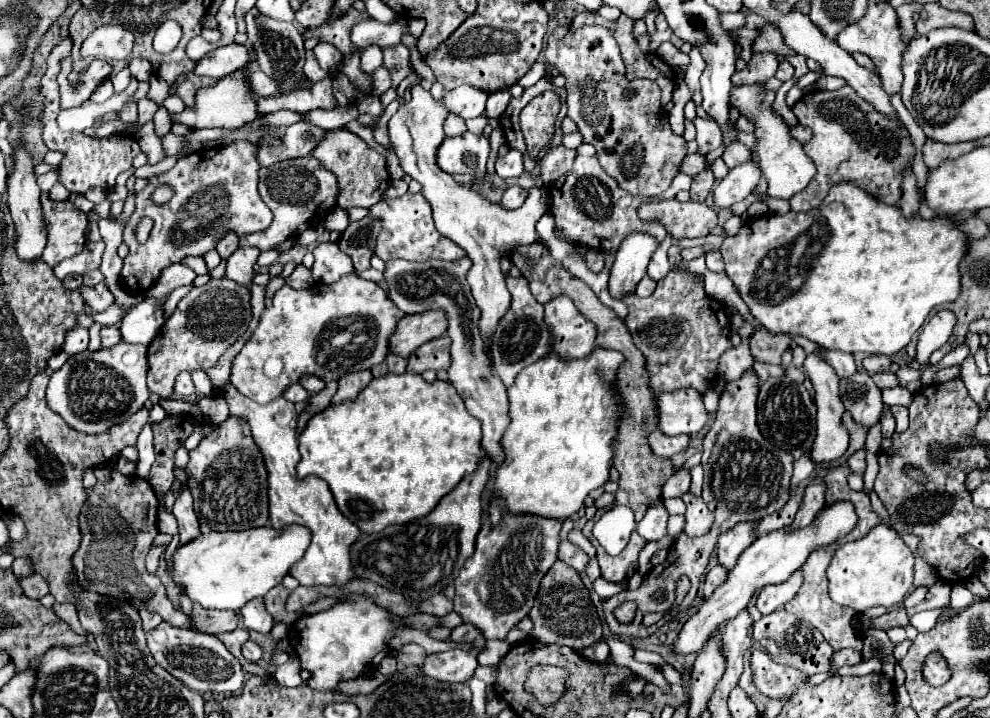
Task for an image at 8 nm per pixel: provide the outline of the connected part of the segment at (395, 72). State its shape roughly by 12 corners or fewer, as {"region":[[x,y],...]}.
{"region":[[403,44],[383,48],[383,66],[393,88],[411,74],[411,52]]}

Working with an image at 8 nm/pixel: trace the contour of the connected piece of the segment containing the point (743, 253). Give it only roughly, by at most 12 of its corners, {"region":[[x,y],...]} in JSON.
{"region":[[841,182],[747,220],[725,272],[771,334],[895,354],[961,292],[955,218]]}

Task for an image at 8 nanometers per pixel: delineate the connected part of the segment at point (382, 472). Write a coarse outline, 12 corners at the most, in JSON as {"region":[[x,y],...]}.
{"region":[[373,378],[299,434],[361,532],[427,516],[481,460],[441,380]]}

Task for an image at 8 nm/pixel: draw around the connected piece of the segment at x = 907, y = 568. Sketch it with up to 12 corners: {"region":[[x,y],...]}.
{"region":[[879,524],[827,568],[829,596],[859,614],[911,592],[913,554]]}

